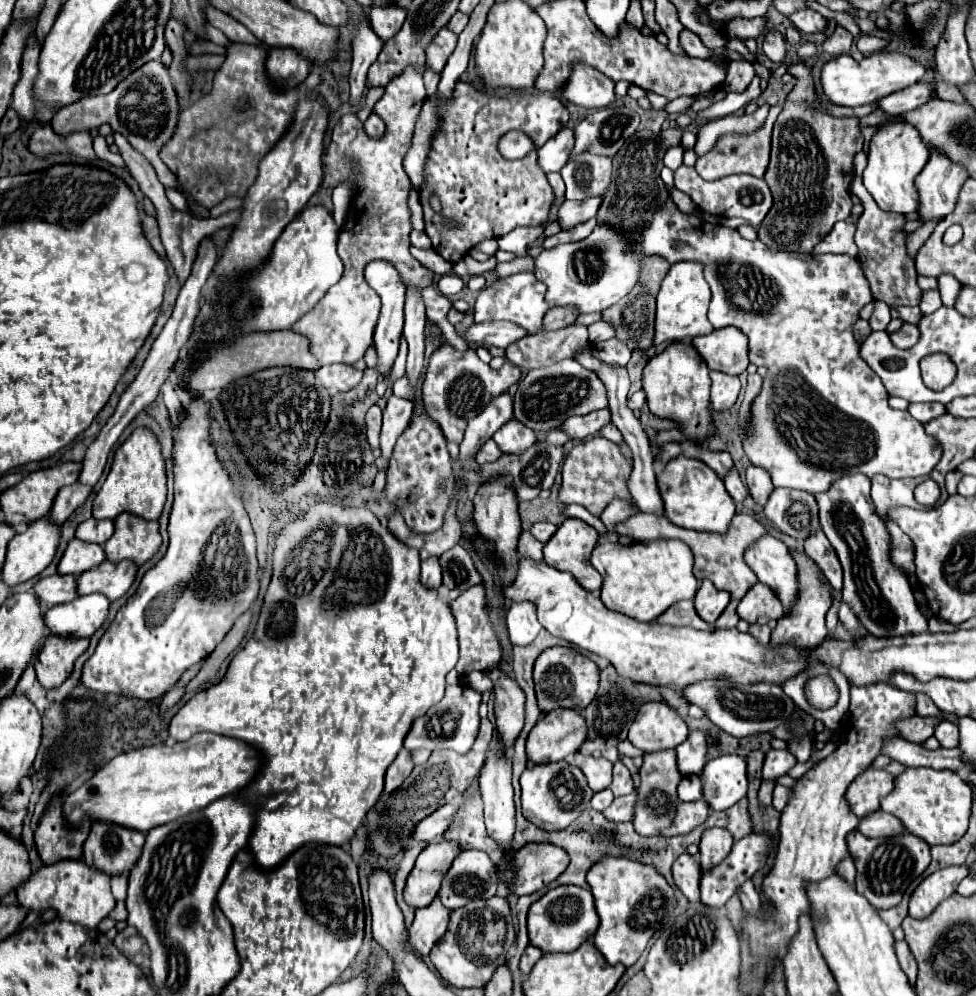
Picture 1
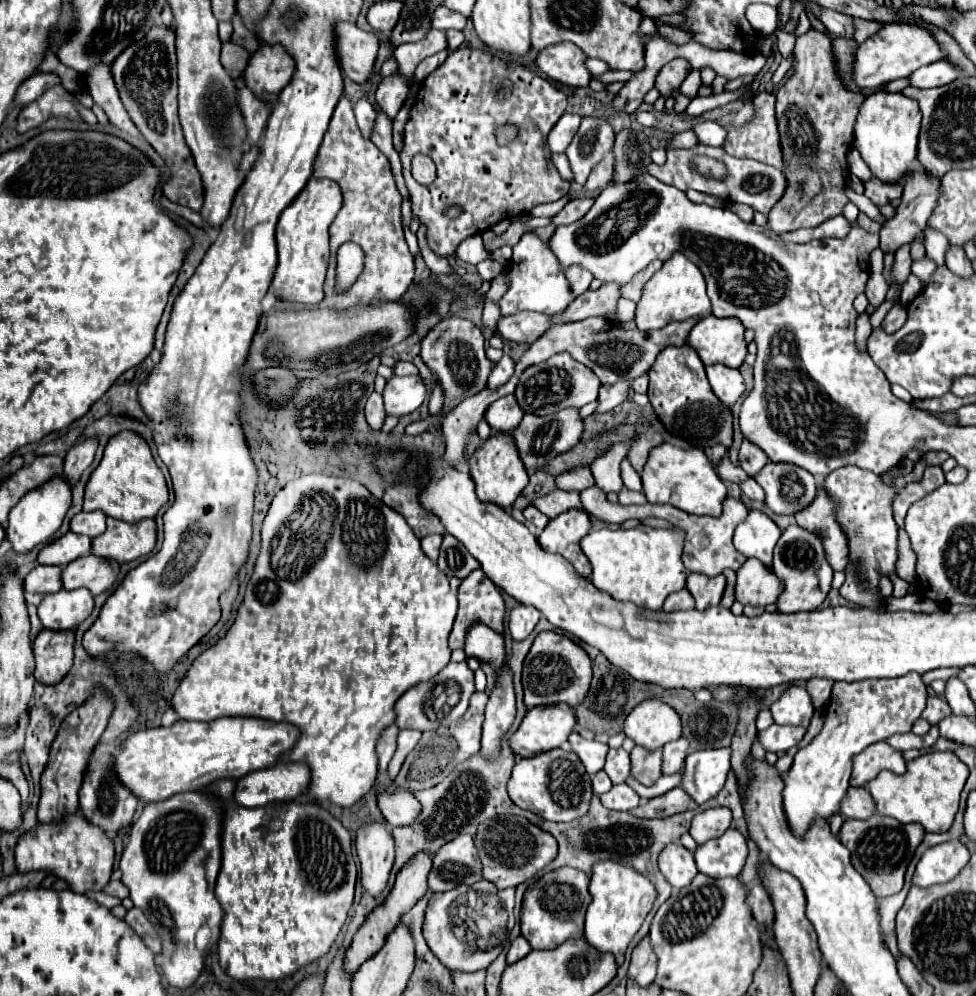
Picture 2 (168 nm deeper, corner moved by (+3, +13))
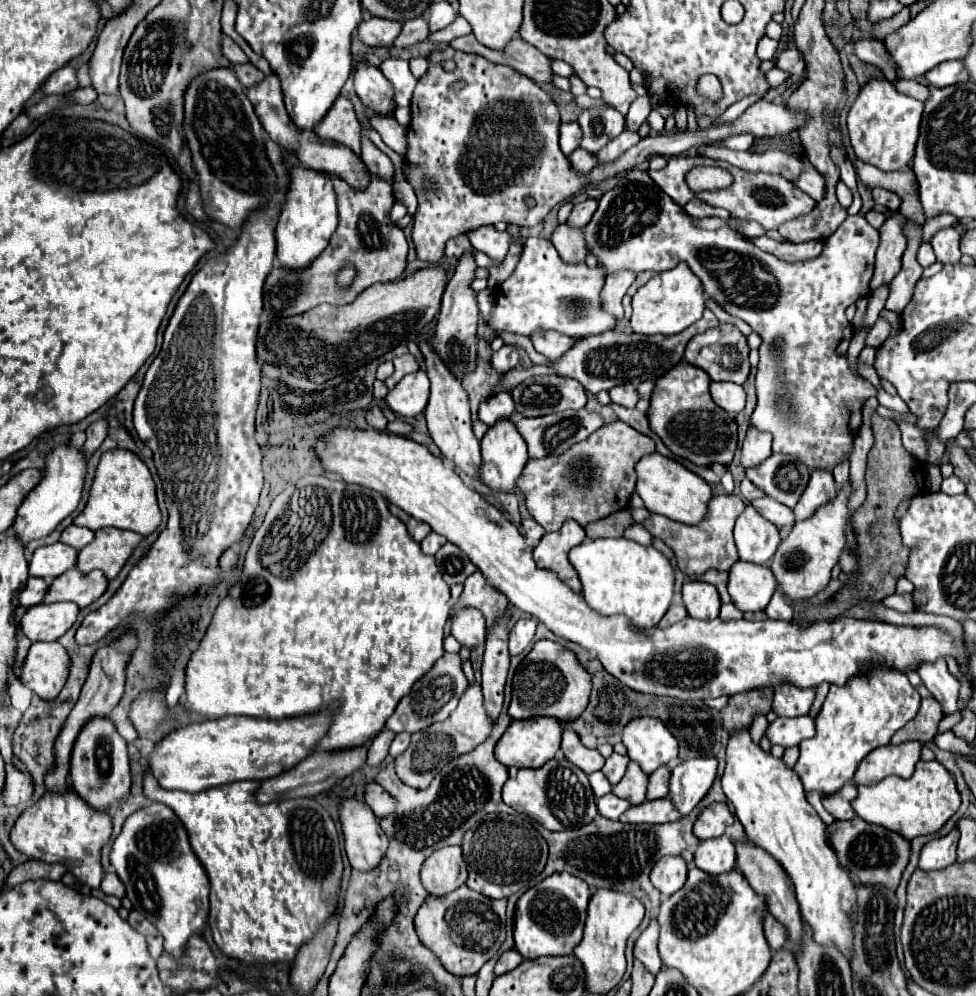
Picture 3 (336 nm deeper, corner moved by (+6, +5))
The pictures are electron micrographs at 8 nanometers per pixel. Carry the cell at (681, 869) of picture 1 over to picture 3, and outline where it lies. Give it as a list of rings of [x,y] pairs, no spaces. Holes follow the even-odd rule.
[[[661,857],[651,871],[651,883],[663,893],[663,897],[671,897],[679,891],[687,881],[687,863],[683,857]]]

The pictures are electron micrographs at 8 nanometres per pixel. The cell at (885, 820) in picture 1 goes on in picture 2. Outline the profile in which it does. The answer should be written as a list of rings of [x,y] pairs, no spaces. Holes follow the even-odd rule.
[[[850,787],[848,799],[840,803],[840,815],[846,819],[868,819],[876,813],[876,803],[864,787]]]

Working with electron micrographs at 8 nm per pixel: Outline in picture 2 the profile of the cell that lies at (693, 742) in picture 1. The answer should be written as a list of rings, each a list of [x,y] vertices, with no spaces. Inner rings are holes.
[[[680,737],[678,741],[672,741],[664,745],[662,749],[662,775],[672,775],[678,773],[684,767],[684,759],[688,755],[688,739]]]

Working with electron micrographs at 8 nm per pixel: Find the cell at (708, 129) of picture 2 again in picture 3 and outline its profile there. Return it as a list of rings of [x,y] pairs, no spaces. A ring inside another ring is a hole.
[[[745,133],[745,135],[733,135],[733,137],[729,137],[729,139],[723,141],[723,147],[727,147],[727,149],[747,149],[749,151],[749,147],[753,145],[753,141],[755,141],[755,137],[749,135],[749,133]]]

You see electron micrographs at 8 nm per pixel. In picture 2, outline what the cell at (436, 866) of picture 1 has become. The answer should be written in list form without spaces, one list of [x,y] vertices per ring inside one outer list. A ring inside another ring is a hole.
[[[420,853],[408,865],[404,865],[400,869],[400,873],[396,875],[396,883],[394,883],[392,891],[388,893],[388,897],[384,899],[384,903],[378,905],[372,913],[366,915],[366,921],[356,931],[350,947],[346,949],[346,953],[344,953],[344,971],[354,975],[364,961],[368,961],[376,951],[380,951],[380,945],[384,945],[384,939],[388,937],[388,933],[394,931],[394,927],[396,927],[396,923],[400,923],[402,915],[408,913],[416,905],[416,901],[420,901],[424,897],[424,893],[428,889],[426,877],[430,873],[430,867],[432,867],[432,857],[428,857],[426,853]]]

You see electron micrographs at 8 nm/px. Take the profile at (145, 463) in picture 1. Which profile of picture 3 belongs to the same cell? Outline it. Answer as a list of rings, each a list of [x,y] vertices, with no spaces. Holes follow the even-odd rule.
[[[111,449],[101,455],[95,479],[89,491],[83,515],[77,515],[75,525],[89,527],[93,531],[103,527],[129,529],[139,535],[149,535],[161,525],[161,511],[155,497],[155,481],[147,465],[127,449]]]

